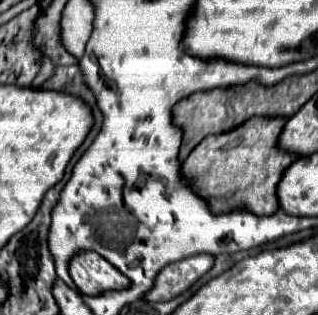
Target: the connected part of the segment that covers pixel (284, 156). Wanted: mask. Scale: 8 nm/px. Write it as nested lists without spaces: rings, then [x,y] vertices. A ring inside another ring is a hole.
[[[253,117],[235,131],[209,135],[183,161],[183,181],[209,205],[215,215],[231,213],[237,207],[245,207],[255,215],[273,215],[279,209],[277,183],[283,171],[295,161],[295,155],[277,149],[277,137],[283,125],[285,119]]]

